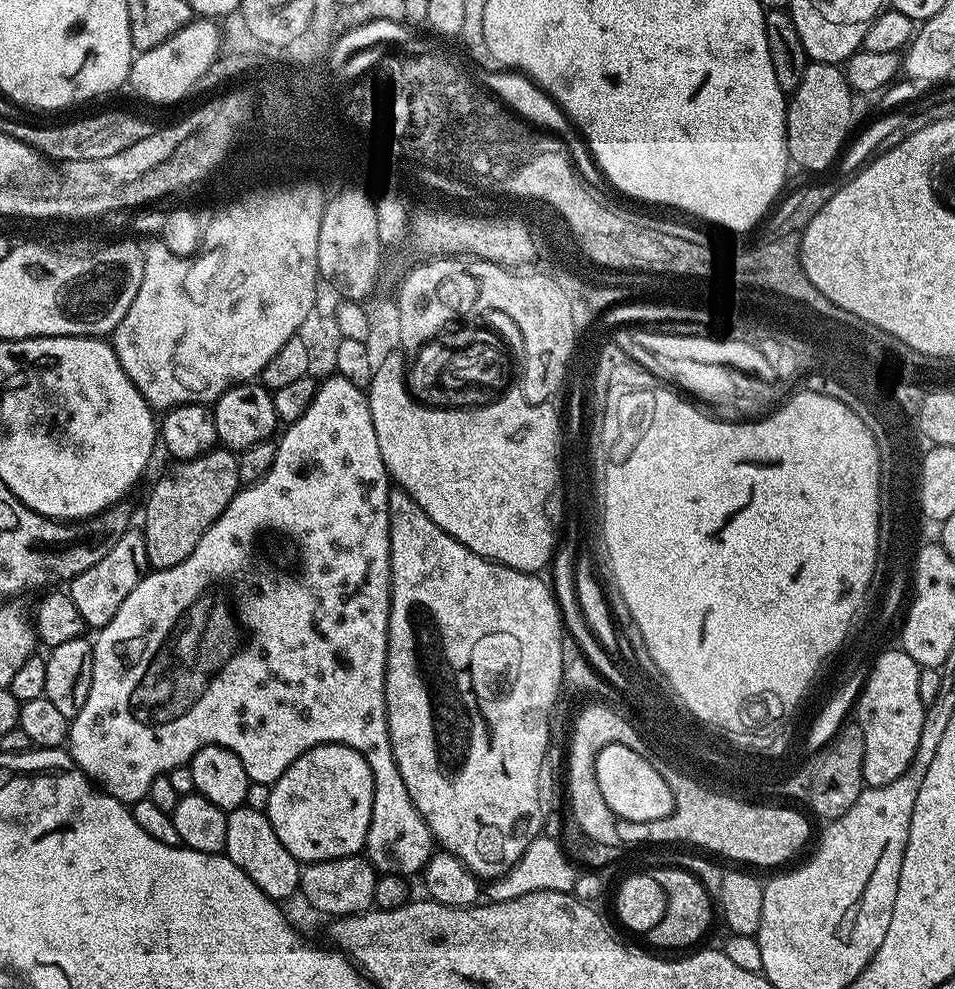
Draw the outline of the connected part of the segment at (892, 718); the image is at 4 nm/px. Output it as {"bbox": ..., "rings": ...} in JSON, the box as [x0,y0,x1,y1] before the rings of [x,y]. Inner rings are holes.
{"bbox":[862,651,926,788],"rings":[[[900,651],[900,692],[890,692],[890,710],[874,710],[870,726],[870,750],[866,750],[862,772],[867,787],[877,788],[894,782],[902,773],[912,767],[912,762],[920,751],[922,726],[926,706],[922,694],[918,692],[921,667],[916,660]]]}

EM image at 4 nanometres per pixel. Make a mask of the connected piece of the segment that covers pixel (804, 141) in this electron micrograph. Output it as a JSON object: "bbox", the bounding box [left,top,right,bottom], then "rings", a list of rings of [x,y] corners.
{"bbox":[786,63,854,172],"rings":[[[809,63],[806,74],[802,74],[802,82],[798,82],[786,100],[788,158],[795,167],[797,164],[808,172],[824,172],[841,159],[850,140],[848,131],[852,128],[852,99],[854,93],[843,67]]]}

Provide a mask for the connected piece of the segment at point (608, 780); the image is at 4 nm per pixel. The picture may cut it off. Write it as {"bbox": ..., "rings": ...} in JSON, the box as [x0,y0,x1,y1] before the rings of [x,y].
{"bbox":[595,742,673,821],"rings":[[[615,742],[609,744],[609,748],[604,748],[597,754],[595,761],[598,763],[601,792],[607,797],[610,810],[621,820],[633,821],[662,819],[672,812],[673,796],[670,786],[654,766],[632,749]]]}

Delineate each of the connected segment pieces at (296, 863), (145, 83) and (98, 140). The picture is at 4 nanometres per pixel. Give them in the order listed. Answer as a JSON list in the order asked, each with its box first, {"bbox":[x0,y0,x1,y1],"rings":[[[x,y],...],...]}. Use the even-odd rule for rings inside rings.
[{"bbox":[224,806,302,902],"rings":[[[247,806],[231,809],[226,822],[224,852],[230,858],[230,862],[241,868],[271,900],[284,902],[287,896],[297,895],[302,871],[301,861],[294,859],[290,850],[282,846],[265,813]]]},{"bbox":[130,18,222,106],"rings":[[[193,18],[158,46],[139,53],[132,61],[130,88],[142,99],[148,100],[148,104],[152,106],[160,100],[188,96],[191,88],[203,81],[204,77],[200,72],[210,72],[217,63],[218,59],[213,52],[218,51],[217,45],[222,40],[222,28],[220,24],[216,24],[219,23],[212,18]]]},{"bbox":[24,110,154,163],"rings":[[[108,110],[66,124],[38,126],[37,123],[28,122],[24,125],[28,130],[28,137],[24,143],[45,153],[51,161],[59,163],[111,157],[150,136],[154,129],[153,123],[150,124],[142,117],[126,110]]]}]

